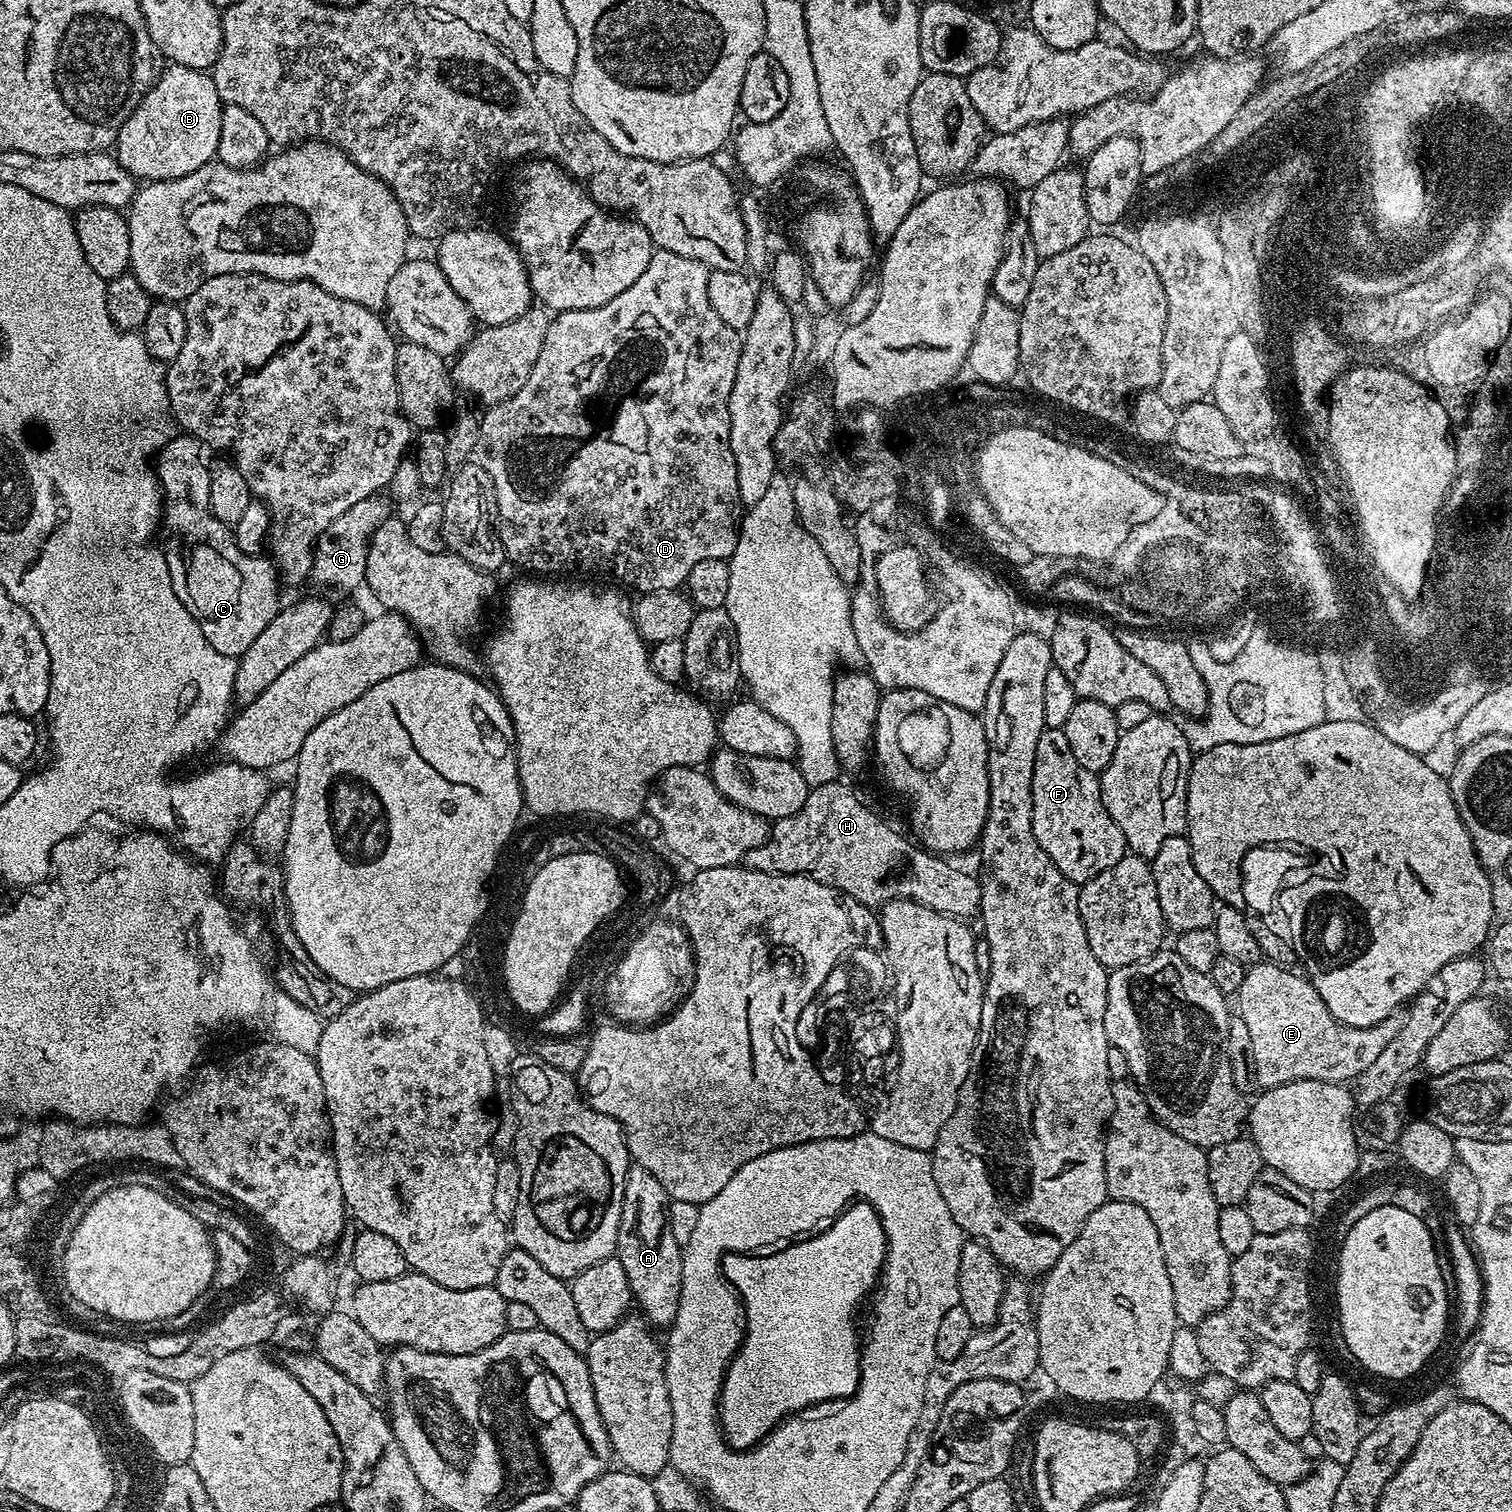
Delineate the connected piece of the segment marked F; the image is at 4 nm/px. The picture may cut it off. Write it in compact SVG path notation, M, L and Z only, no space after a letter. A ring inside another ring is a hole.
M1045 728L1038 738L1032 779L1032 829L1038 846L1050 854L1050 862L1077 886L1102 874L1102 870L1110 870L1126 855L1122 830L1100 800L1097 773L1078 766L1063 728Z

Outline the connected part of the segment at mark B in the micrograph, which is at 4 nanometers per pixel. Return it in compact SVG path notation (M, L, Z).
M169 63L167 67L165 72L163 69L157 75L155 83L140 99L140 105L133 110L116 136L114 145L116 161L140 182L177 180L186 174L194 174L194 170L217 159L216 151L222 134L224 104L218 98L218 90L214 90L211 75L207 71L181 64Z

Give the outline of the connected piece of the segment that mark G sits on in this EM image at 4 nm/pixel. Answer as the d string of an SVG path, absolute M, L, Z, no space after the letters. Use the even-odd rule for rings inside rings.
M379 495L368 496L362 502L350 506L346 514L334 518L334 522L326 526L324 533L316 537L316 543L312 549L310 580L321 584L324 588L341 588L344 592L364 584L368 537L382 521L389 519L390 516L387 506L380 499Z

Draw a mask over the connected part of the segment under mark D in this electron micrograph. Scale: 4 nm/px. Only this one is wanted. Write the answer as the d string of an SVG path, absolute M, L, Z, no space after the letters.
M653 251L650 264L646 270L642 270L638 280L632 286L622 290L618 298L610 298L600 308L587 308L579 312L570 310L569 312L555 313L549 319L548 329L546 330L546 342L542 342L542 350L538 353L538 362L534 362L534 370L530 370L530 378L526 378L526 386L518 390L510 398L506 398L500 404L491 405L487 409L488 413L480 416L480 437L478 438L478 462L490 474L492 492L496 502L496 512L498 513L498 531L500 541L504 547L505 557L509 561L513 560L520 568L533 568L536 574L556 574L552 572L585 572L588 576L613 576L616 580L621 580L624 584L629 584L632 588L637 588L637 593L646 592L675 592L687 581L690 570L698 566L698 562L707 560L728 560L734 554L734 546L738 535L738 512L736 508L741 507L740 491L738 490L738 470L734 462L734 454L730 450L730 390L734 388L734 378L738 372L738 358L740 357L740 341L737 329L726 326L718 314L714 314L714 306L710 306L710 298L706 298L706 282L710 269L694 258L682 258L682 254L673 252Z

